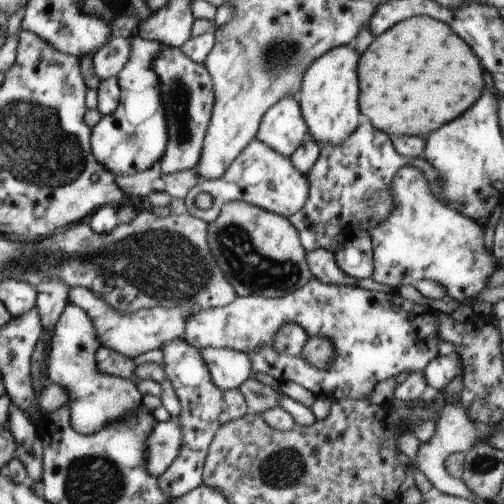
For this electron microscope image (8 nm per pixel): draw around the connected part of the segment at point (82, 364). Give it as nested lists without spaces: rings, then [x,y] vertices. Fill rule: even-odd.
[[[67,306],[65,312],[59,314],[53,326],[53,338],[49,344],[49,360],[47,360],[47,380],[49,384],[59,384],[69,392],[69,426],[77,434],[91,434],[97,428],[107,426],[115,418],[123,418],[123,414],[133,412],[141,406],[141,394],[131,380],[121,380],[113,376],[101,376],[95,370],[93,354],[97,352],[97,340],[93,336],[93,328],[85,312]]]

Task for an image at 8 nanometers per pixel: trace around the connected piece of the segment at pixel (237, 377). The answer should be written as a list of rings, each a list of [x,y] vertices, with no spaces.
[[[205,348],[201,350],[201,356],[213,384],[221,390],[239,388],[239,384],[253,374],[253,362],[247,352],[231,348]]]

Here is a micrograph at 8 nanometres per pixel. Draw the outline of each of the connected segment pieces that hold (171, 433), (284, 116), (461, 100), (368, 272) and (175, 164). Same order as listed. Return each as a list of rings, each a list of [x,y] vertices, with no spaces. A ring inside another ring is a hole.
[[[175,420],[159,422],[147,440],[147,470],[153,472],[155,476],[161,476],[177,460],[181,444],[183,434],[181,426]]]
[[[281,98],[273,104],[259,122],[257,138],[265,148],[277,156],[291,158],[291,154],[307,140],[307,130],[299,114],[297,100]]]
[[[417,16],[387,28],[379,36],[373,36],[369,48],[357,58],[355,64],[357,80],[359,80],[359,114],[367,120],[377,132],[385,136],[417,136],[427,140],[427,136],[441,126],[449,124],[457,116],[461,116],[479,96],[485,86],[481,80],[481,66],[473,56],[471,48],[457,38],[447,24],[437,22],[429,16]]]
[[[353,236],[353,240],[349,240],[349,244],[343,244],[341,250],[335,252],[335,264],[351,278],[355,280],[367,280],[373,276],[373,248],[371,248],[371,238],[369,236]]]
[[[159,42],[159,52],[153,56],[149,68],[157,76],[159,100],[165,116],[165,148],[157,162],[163,174],[173,174],[181,170],[193,170],[201,154],[203,136],[213,110],[213,86],[205,70],[205,64],[193,64],[179,46],[169,46]]]

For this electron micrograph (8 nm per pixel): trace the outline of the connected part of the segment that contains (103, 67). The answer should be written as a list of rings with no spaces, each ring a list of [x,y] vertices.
[[[113,38],[95,52],[95,56],[93,56],[95,78],[99,78],[101,82],[109,80],[109,78],[117,78],[117,72],[123,68],[123,64],[127,62],[127,56],[129,56],[127,40],[129,38]]]

